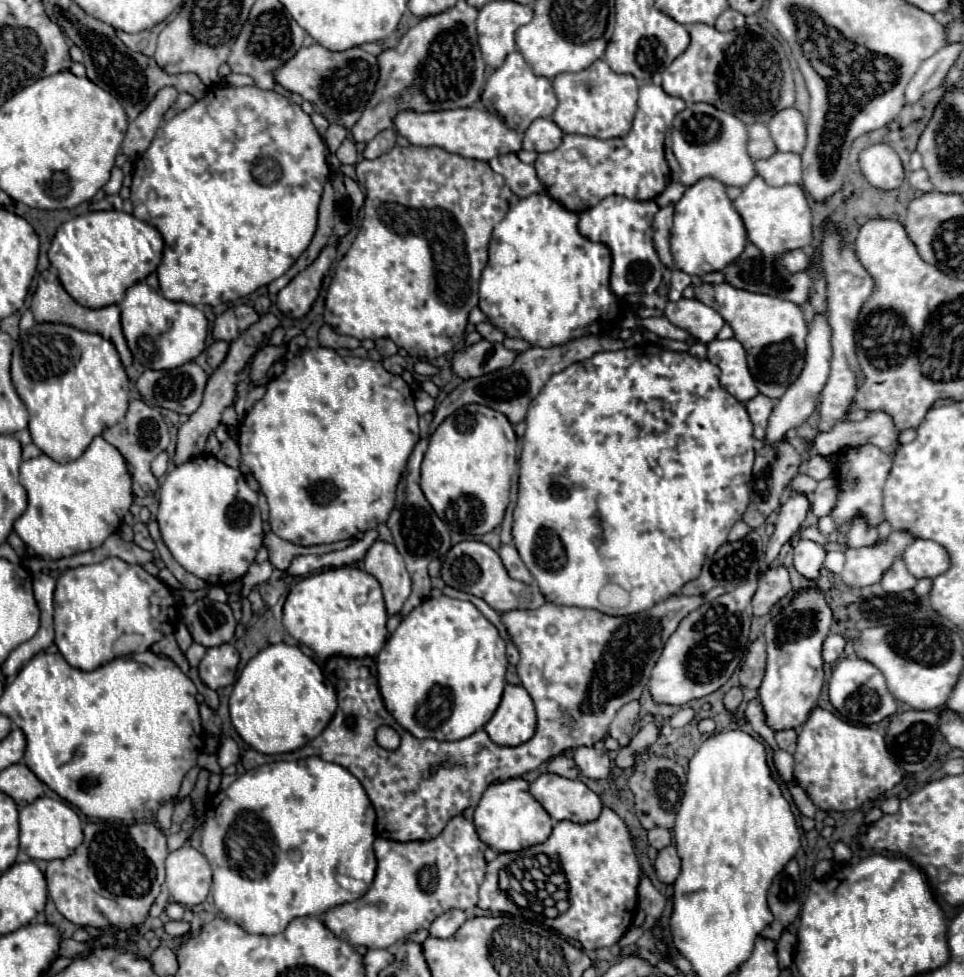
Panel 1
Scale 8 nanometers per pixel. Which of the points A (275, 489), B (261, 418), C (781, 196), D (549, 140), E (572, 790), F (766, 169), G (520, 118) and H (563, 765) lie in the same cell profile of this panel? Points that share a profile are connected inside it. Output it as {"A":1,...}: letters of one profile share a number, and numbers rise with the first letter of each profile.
{"A":1,"B":1,"C":2,"D":3,"E":4,"F":5,"G":6,"H":7}

